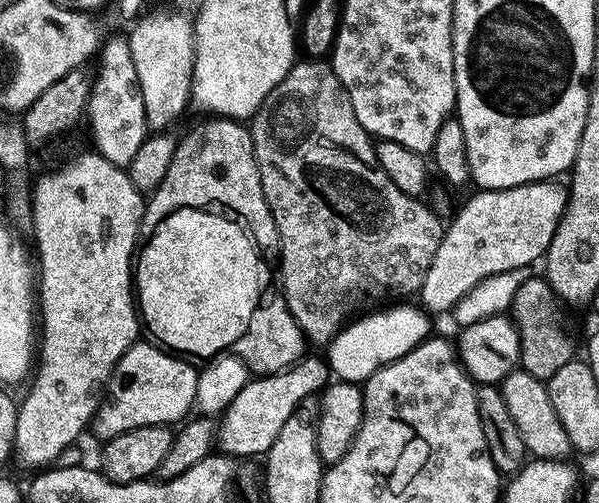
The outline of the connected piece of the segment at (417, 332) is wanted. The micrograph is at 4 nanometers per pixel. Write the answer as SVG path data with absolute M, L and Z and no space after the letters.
M393 304L388 308L378 309L381 310L378 314L366 313L346 326L327 347L330 371L342 382L364 384L371 376L375 376L375 372L398 362L426 341L431 334L430 315L416 305L415 307L409 305L413 304Z

